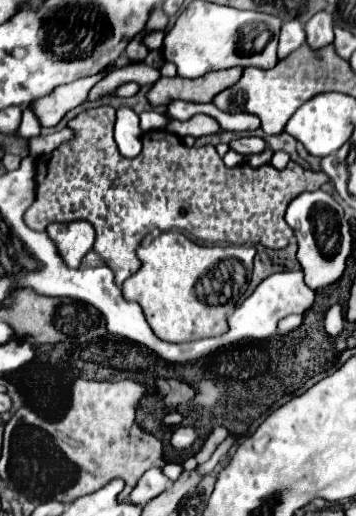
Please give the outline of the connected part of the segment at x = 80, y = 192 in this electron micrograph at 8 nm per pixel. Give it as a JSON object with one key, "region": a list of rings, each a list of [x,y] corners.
{"region":[[[101,105],[95,109],[87,109],[69,121],[69,127],[75,129],[75,139],[63,143],[49,155],[43,179],[37,185],[37,199],[27,209],[25,223],[35,231],[43,231],[51,221],[89,221],[97,233],[93,249],[113,269],[117,287],[121,287],[123,281],[139,269],[141,263],[135,255],[135,249],[141,245],[141,239],[153,229],[181,229],[195,239],[209,243],[261,243],[267,249],[283,249],[293,235],[291,227],[283,219],[291,199],[295,199],[303,191],[319,189],[323,183],[329,181],[323,171],[315,173],[303,169],[295,161],[289,161],[283,171],[277,171],[271,165],[261,165],[253,169],[249,163],[227,169],[213,145],[185,147],[185,143],[181,143],[181,137],[173,135],[167,129],[143,133],[143,151],[137,157],[127,159],[117,151],[115,145],[115,119],[116,110],[111,105]]]}

